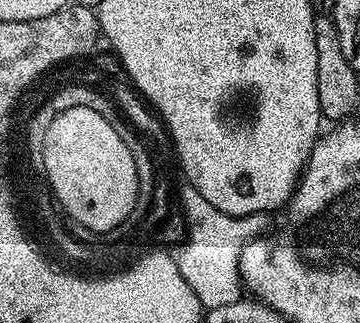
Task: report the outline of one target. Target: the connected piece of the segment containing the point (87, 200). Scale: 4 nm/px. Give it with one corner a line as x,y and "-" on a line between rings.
87,108
63,110
63,114
47,126
41,146
45,150
52,195
58,205
61,203
65,207
66,217
76,215
90,226
114,228
122,221
128,221
131,210
135,210
135,158
117,131
110,117

